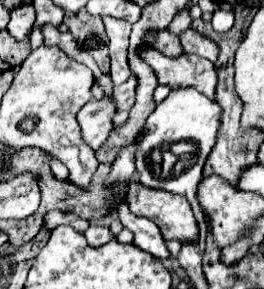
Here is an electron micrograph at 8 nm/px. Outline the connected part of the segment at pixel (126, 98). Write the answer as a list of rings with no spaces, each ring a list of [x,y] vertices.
[[[131,76],[131,80],[127,80],[127,84],[121,84],[121,86],[115,86],[115,108],[117,110],[131,110],[133,102],[135,102],[135,76]]]

